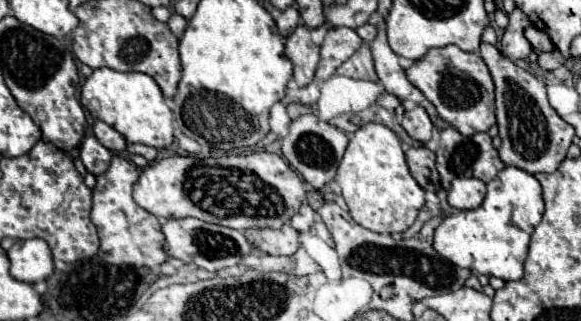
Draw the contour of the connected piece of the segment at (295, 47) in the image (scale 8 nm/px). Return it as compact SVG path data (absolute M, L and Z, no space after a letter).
M298 26L286 38L286 56L294 64L294 80L298 82L298 86L310 84L320 60L320 46L312 42L310 28Z

